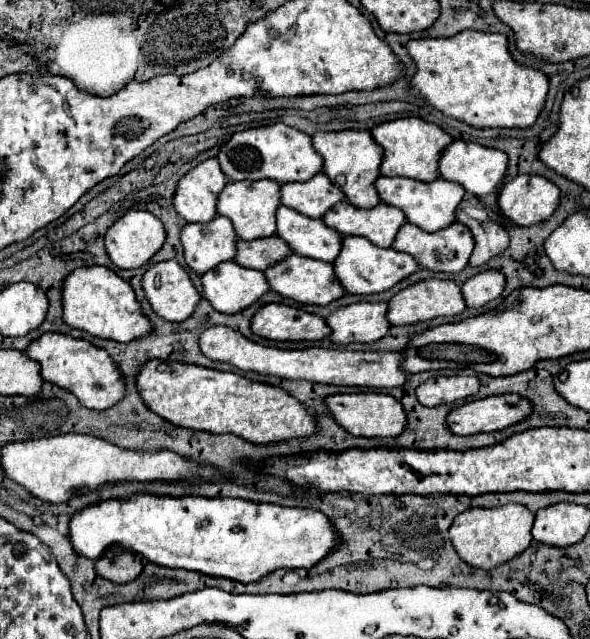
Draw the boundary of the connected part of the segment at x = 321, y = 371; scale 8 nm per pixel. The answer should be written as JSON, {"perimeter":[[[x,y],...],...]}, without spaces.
{"perimeter":[[[227,326],[207,328],[201,334],[199,348],[211,360],[229,362],[241,370],[275,374],[287,380],[311,380],[321,384],[363,386],[363,388],[393,388],[393,386],[403,386],[411,376],[401,368],[401,362],[405,360],[403,352],[351,352],[351,350],[327,350],[327,348],[279,350],[279,348],[261,346]]]}

